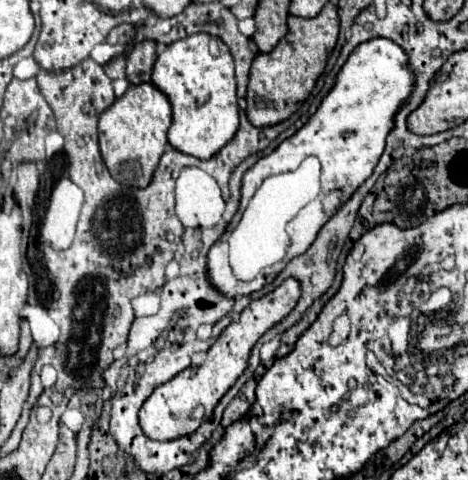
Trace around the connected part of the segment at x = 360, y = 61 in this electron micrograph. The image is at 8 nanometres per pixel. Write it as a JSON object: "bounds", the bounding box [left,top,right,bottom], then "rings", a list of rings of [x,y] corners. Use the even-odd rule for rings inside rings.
{"bounds":[240,39,414,203],"rings":[[[370,39],[370,41],[360,43],[350,53],[348,61],[344,63],[344,67],[336,75],[334,87],[328,91],[328,95],[322,99],[320,107],[304,123],[304,127],[300,127],[292,137],[284,139],[270,155],[260,157],[244,173],[240,203],[246,203],[246,199],[250,199],[250,195],[254,195],[254,191],[262,185],[262,179],[272,177],[272,175],[280,175],[280,173],[288,173],[288,171],[296,171],[306,157],[318,159],[318,167],[322,172],[322,189],[328,187],[328,189],[340,189],[340,191],[356,191],[372,175],[372,171],[384,151],[386,135],[392,127],[394,111],[398,111],[398,107],[402,107],[402,103],[410,97],[412,89],[414,89],[414,75],[410,75],[406,53],[394,41]]]}

